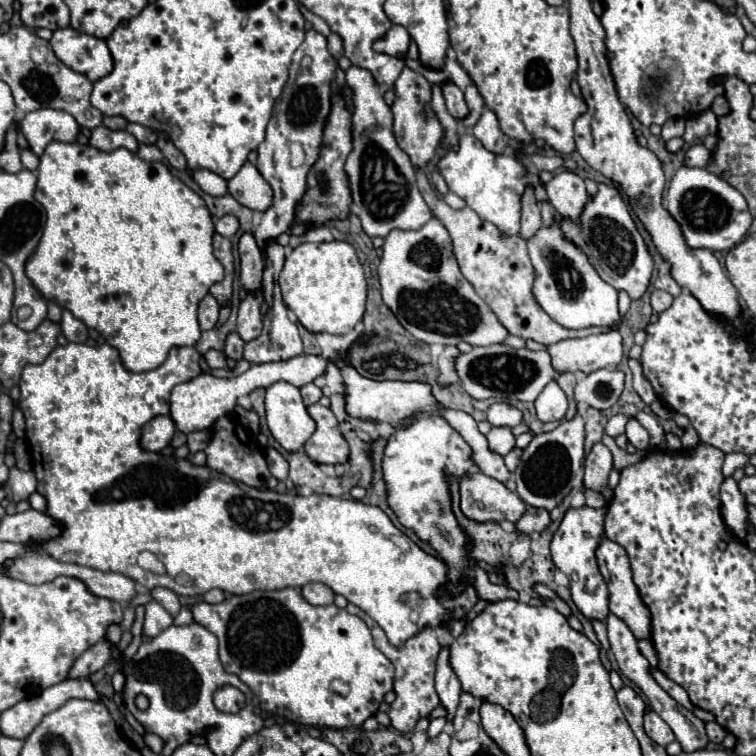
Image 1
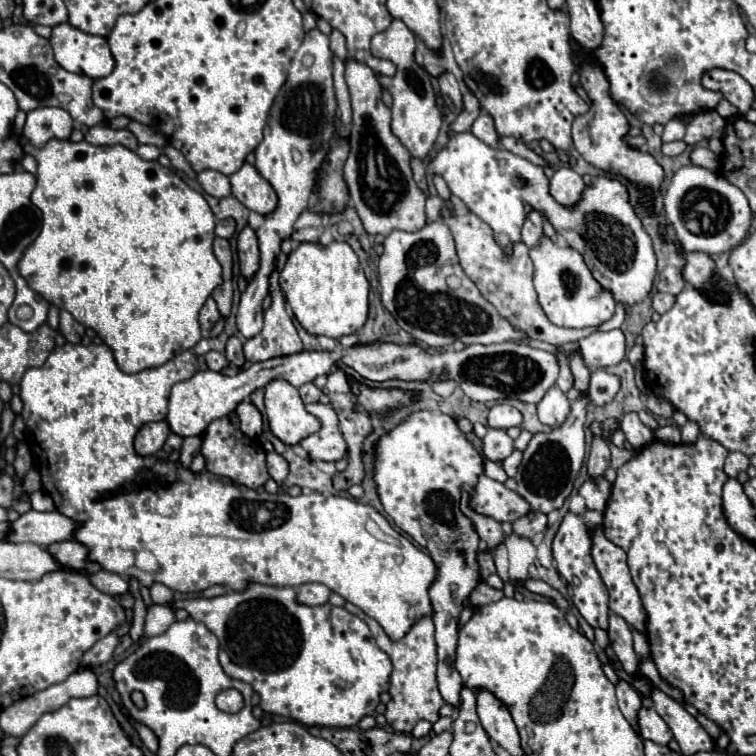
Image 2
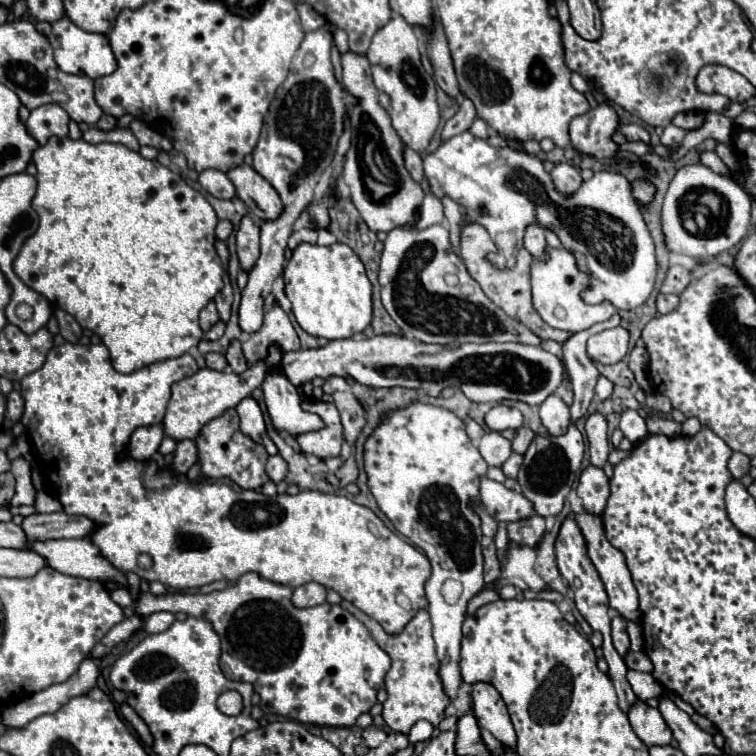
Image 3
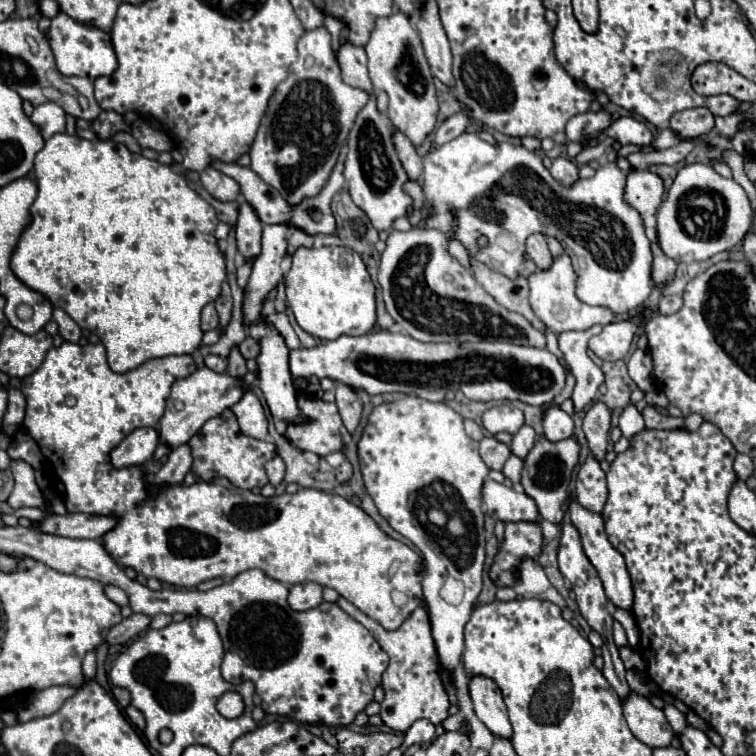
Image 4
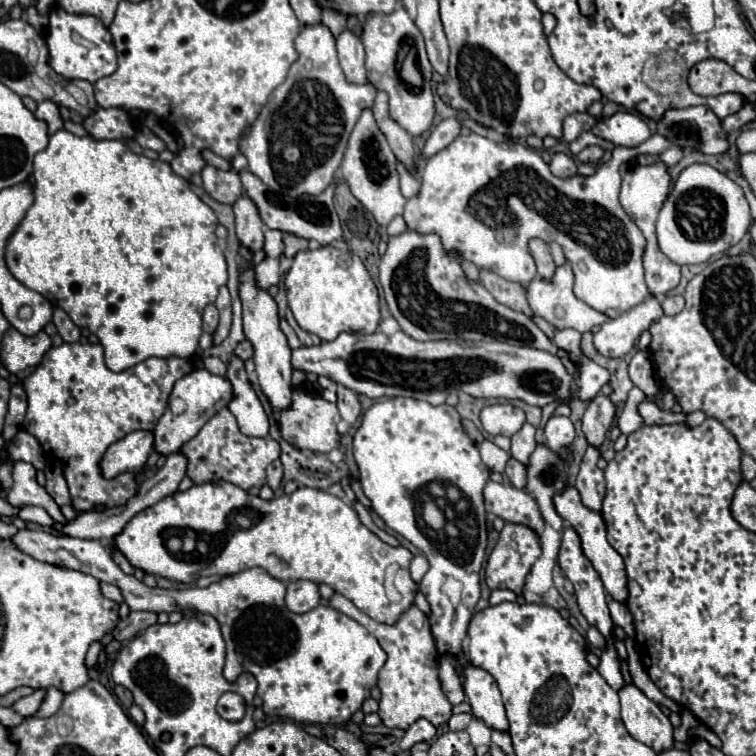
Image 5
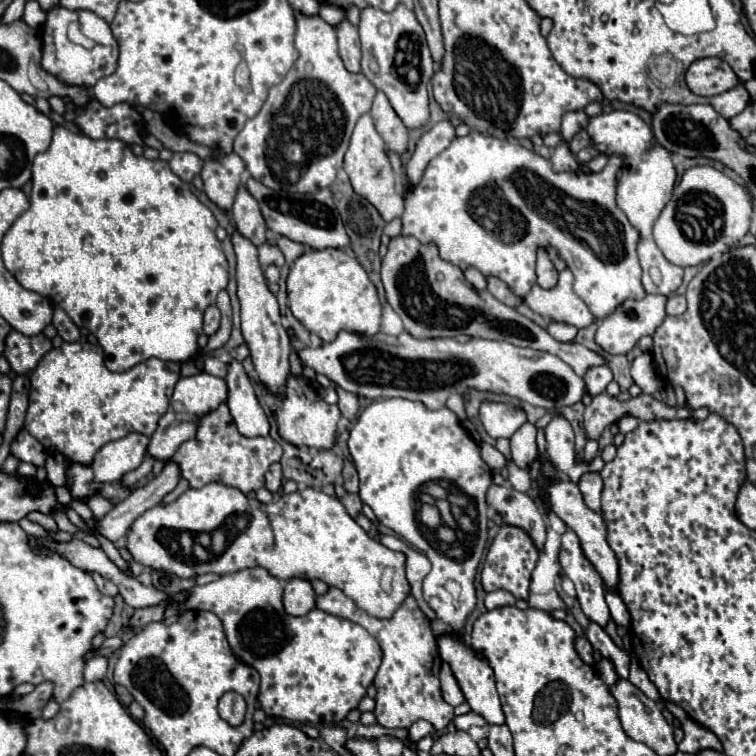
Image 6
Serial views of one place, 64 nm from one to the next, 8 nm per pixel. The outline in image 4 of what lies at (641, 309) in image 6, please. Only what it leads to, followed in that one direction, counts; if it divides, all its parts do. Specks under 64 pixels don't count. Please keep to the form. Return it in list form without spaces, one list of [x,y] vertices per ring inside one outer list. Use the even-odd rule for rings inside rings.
[[[636,320],[612,322],[612,324],[604,326],[604,330],[598,336],[590,338],[588,348],[604,362],[622,360],[630,350],[636,328],[638,328]]]

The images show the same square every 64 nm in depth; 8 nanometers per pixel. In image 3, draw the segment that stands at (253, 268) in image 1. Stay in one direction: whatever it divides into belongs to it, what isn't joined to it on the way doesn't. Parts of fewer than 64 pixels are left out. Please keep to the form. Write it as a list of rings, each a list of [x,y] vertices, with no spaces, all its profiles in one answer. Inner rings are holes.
[[[246,216],[242,218],[242,224],[236,232],[236,246],[238,246],[238,258],[240,268],[244,272],[250,272],[260,256],[260,230],[252,224],[252,220]]]

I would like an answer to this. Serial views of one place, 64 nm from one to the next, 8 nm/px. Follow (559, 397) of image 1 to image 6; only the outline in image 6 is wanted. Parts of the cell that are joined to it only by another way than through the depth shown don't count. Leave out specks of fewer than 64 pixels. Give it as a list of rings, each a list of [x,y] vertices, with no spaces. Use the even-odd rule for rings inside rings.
[[[562,416],[554,418],[546,426],[546,452],[552,464],[564,472],[572,482],[578,482],[584,472],[600,472],[604,468],[604,460],[600,456],[594,458],[592,464],[578,462],[574,454],[574,430],[570,422]]]

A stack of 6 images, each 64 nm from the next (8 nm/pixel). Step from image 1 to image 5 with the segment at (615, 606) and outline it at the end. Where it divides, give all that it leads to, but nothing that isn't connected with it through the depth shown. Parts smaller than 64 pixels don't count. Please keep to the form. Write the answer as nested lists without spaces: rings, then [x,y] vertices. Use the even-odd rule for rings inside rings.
[[[566,488],[562,494],[556,494],[554,504],[556,504],[558,514],[578,532],[578,536],[582,540],[584,556],[592,562],[594,570],[600,574],[600,578],[604,582],[604,588],[610,594],[610,598],[616,600],[616,602],[620,602],[620,604],[626,604],[626,600],[628,600],[628,580],[626,580],[626,572],[624,572],[624,560],[622,560],[622,556],[606,540],[606,526],[604,526],[602,514],[586,508],[580,502],[580,494],[578,494],[576,488]]]

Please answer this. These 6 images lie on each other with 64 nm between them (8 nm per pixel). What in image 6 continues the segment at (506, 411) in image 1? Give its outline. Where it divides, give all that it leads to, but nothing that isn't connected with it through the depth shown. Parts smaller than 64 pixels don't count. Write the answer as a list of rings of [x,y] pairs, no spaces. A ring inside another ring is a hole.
[[[484,402],[480,406],[480,420],[492,438],[510,438],[526,422],[526,414],[510,404]]]

